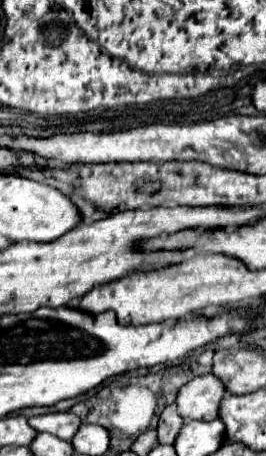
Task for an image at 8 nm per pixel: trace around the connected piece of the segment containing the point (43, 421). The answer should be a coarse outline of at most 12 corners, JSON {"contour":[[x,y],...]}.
{"contour":[[52,412],[28,420],[38,432],[72,438],[82,426],[74,412]]}

